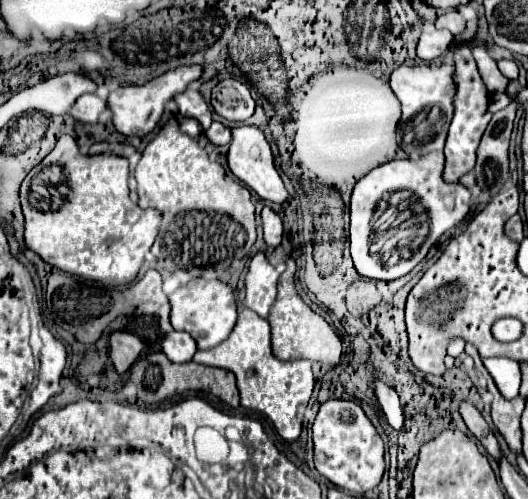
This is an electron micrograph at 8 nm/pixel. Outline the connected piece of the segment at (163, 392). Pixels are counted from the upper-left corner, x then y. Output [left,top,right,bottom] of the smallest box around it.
[129,352,239,406]

